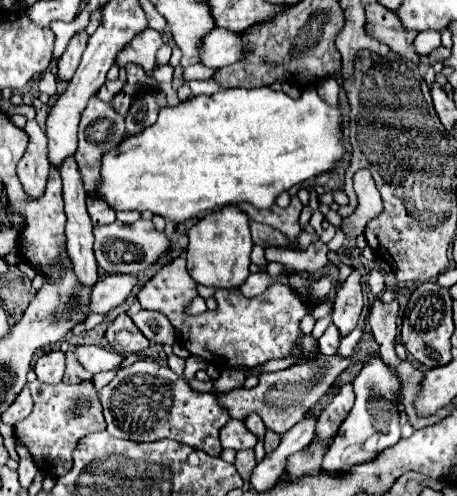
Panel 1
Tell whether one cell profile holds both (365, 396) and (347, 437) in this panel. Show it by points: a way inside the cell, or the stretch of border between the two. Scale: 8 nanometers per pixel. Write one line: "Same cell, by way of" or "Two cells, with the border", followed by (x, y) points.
Same cell, by way of (361, 405)

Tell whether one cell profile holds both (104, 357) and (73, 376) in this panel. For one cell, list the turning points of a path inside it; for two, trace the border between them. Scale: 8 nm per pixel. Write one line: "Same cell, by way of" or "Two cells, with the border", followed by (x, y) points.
Two cells, with the border (76, 348), (77, 357), (78, 360), (81, 362), (81, 365), (89, 373), (92, 373), (93, 375)

